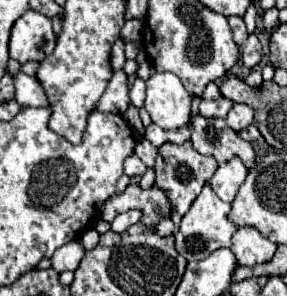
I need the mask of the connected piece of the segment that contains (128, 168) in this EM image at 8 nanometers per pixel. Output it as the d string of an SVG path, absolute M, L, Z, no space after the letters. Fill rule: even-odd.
M131 155L127 161L125 161L125 175L129 175L129 177L141 177L143 173L147 171L147 167L145 167L145 163L137 157L137 155Z

